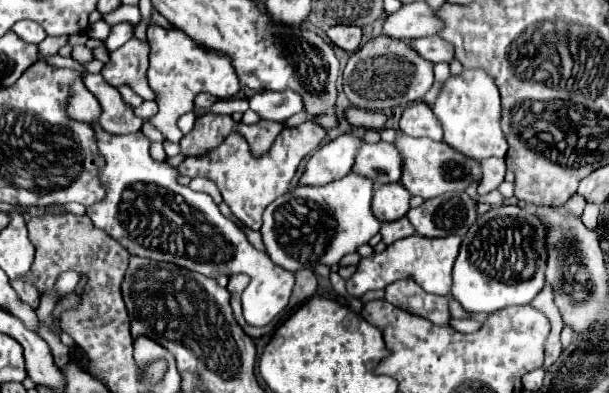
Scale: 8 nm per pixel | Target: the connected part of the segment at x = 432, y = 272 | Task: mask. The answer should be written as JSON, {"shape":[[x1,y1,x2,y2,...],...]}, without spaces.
{"shape":[[413,234,407,238,401,238,399,242,393,242,391,246,387,246,381,254,371,254,367,258,361,258,357,272,347,280,347,292,355,298,361,298,365,292,381,290,395,280,411,276,417,280,417,284,425,292,437,294,437,296,447,296,447,294,451,294,451,270,453,270,455,258,459,254,459,244,461,244,459,236,421,238,419,234]]}

